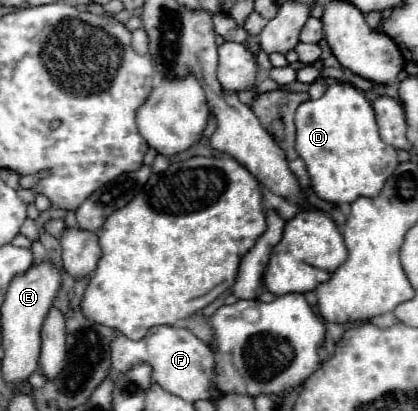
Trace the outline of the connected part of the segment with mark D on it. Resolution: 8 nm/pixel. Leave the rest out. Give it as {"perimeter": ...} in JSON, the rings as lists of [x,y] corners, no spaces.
{"perimeter":[[[332,84],[328,86],[322,98],[302,102],[295,113],[295,126],[298,128],[295,139],[296,152],[306,162],[312,190],[318,198],[326,202],[352,204],[360,196],[378,196],[384,188],[386,178],[390,178],[390,174],[398,166],[396,150],[392,146],[386,146],[378,136],[378,126],[370,102],[364,98],[360,90],[356,90],[350,84]]]}

